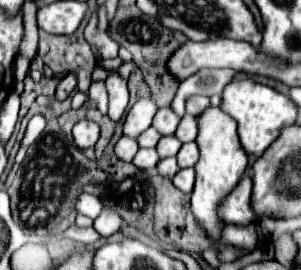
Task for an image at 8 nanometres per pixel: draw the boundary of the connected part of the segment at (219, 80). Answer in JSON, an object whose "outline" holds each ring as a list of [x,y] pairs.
{"outline":[[[203,69],[199,71],[197,75],[191,75],[189,79],[185,79],[181,85],[179,85],[179,91],[171,103],[171,109],[183,117],[185,113],[185,99],[189,95],[221,95],[223,87],[235,77],[239,75],[241,71],[235,71],[235,69]]]}

